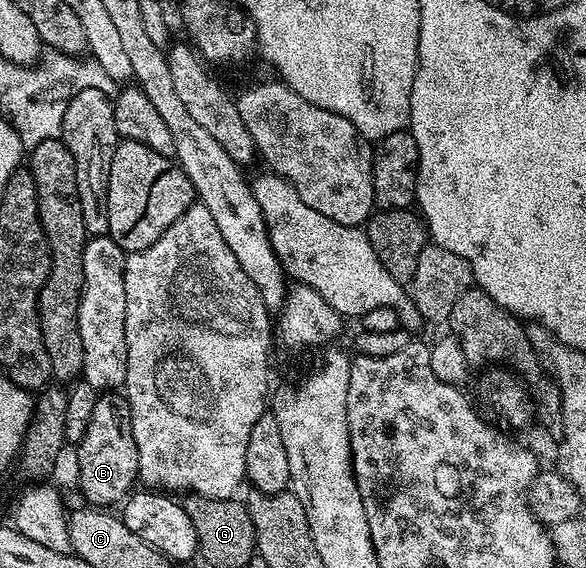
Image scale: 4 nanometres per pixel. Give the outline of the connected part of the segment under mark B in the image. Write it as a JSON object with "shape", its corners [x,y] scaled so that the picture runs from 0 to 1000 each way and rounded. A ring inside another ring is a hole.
{"shape":[[[203,690],[171,692],[166,711],[159,711],[159,734],[152,738],[152,750],[145,757],[143,771],[131,783],[135,794],[135,863],[150,877],[154,889],[162,894],[189,894],[198,887],[208,886],[232,861],[237,849],[237,812],[234,810],[234,775],[227,775],[227,739],[224,738],[224,720],[217,710],[215,699]]]}

